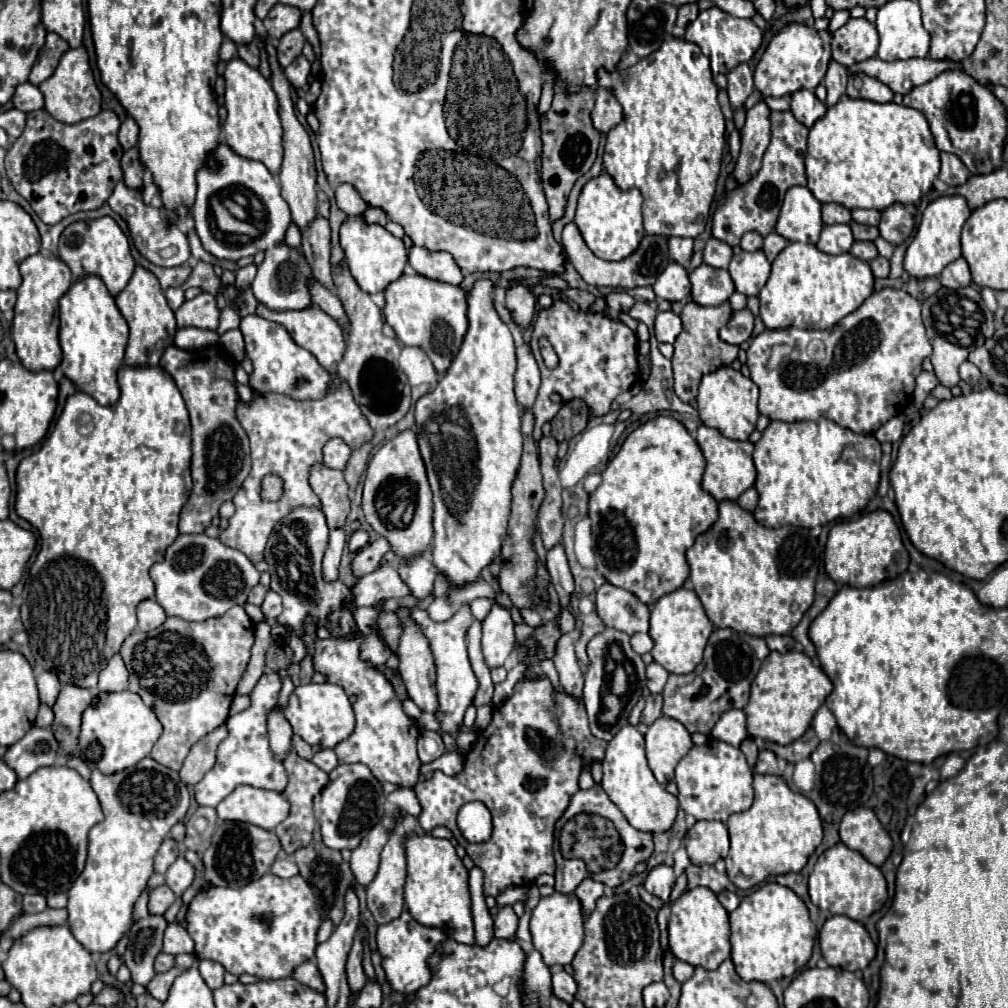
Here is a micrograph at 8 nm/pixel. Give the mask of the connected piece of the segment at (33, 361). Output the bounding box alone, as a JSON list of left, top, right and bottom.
[11,253,73,371]

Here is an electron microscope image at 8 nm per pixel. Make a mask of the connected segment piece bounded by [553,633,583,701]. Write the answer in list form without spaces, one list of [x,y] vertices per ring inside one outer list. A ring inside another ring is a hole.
[[[561,635],[559,643],[557,643],[557,655],[553,659],[557,673],[559,673],[559,681],[561,687],[567,695],[575,697],[577,701],[581,701],[583,695],[583,673],[579,669],[575,651],[573,651],[573,643],[569,639],[569,635]]]

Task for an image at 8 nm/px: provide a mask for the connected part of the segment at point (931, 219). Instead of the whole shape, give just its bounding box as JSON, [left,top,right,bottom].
[905,195,971,279]

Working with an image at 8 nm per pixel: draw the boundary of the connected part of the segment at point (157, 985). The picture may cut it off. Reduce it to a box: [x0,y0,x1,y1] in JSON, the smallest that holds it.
[147,967,185,1003]

